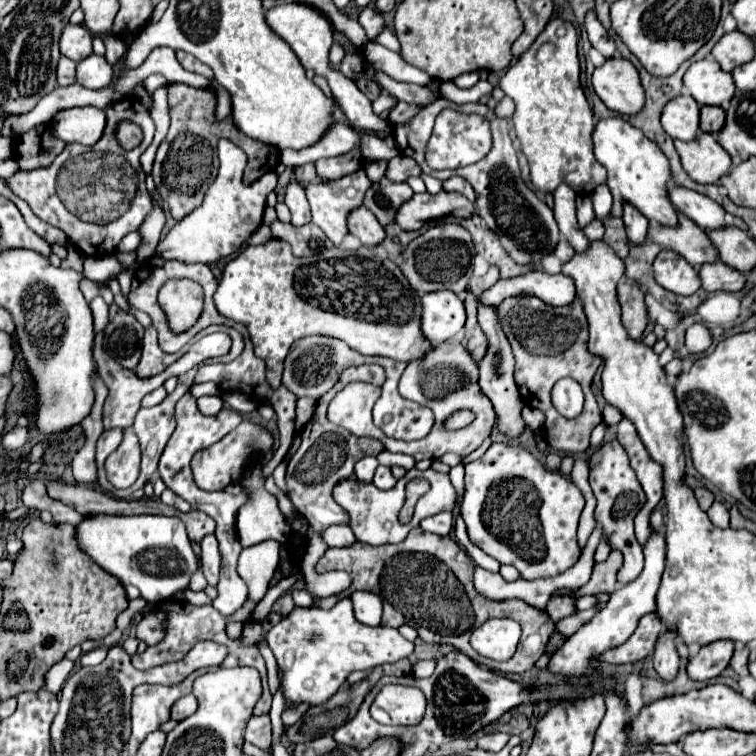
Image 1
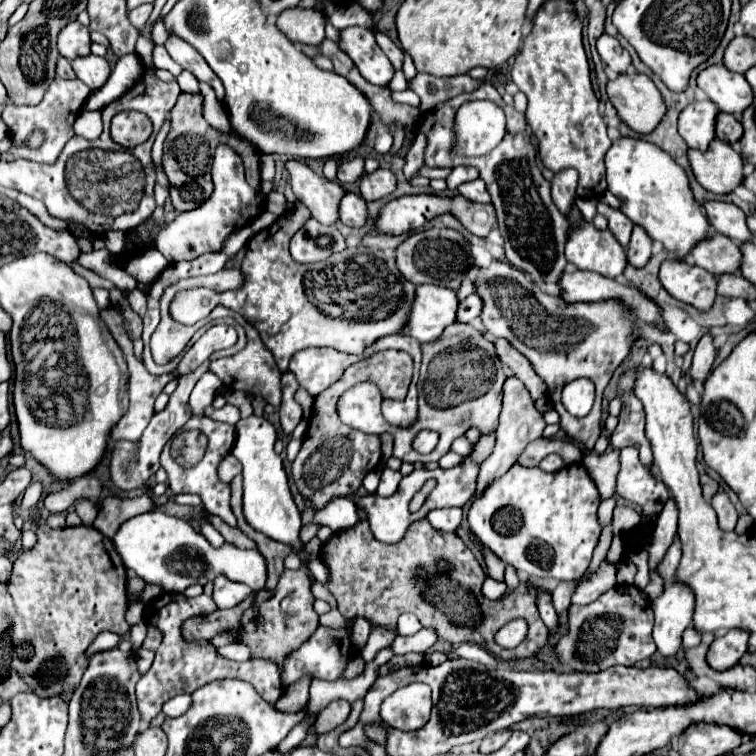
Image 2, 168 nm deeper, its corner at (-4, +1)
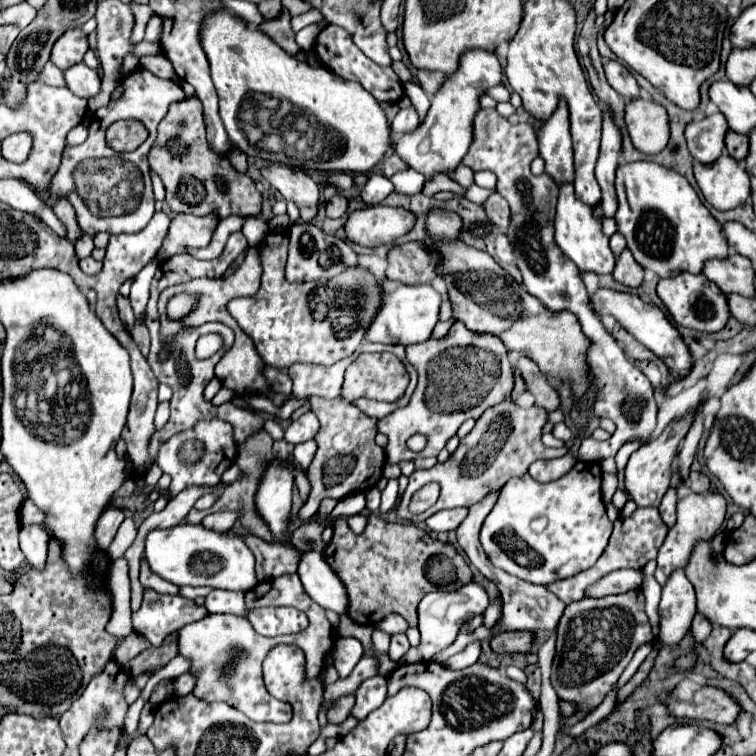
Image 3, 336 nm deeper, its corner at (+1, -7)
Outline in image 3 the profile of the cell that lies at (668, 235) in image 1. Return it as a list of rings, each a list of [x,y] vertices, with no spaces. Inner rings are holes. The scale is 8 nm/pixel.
[[[731,252],[723,260],[707,260],[703,266],[703,274],[719,286],[723,294],[737,292],[741,296],[755,294],[755,268],[749,258]]]

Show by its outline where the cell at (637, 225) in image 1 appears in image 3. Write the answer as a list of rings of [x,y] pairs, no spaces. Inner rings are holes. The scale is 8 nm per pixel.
[[[625,248],[617,260],[617,266],[613,270],[615,280],[619,280],[625,286],[637,288],[643,282],[643,266],[635,262],[633,254],[629,252],[629,248]]]

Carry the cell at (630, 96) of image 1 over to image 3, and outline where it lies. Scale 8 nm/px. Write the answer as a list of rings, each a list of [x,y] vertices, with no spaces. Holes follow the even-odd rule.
[[[643,98],[625,102],[625,126],[633,146],[643,154],[657,154],[669,140],[667,112],[659,102]]]

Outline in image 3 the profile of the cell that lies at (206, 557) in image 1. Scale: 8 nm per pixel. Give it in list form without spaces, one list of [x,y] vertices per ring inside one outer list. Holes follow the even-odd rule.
[[[219,512],[219,514],[209,514],[203,518],[201,526],[205,524],[205,528],[215,530],[215,532],[225,532],[229,530],[233,524],[237,522],[237,512]]]

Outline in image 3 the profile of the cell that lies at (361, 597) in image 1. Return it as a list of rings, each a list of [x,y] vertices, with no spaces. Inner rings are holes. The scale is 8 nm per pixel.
[[[339,638],[333,646],[333,660],[335,668],[339,672],[339,678],[347,678],[353,670],[353,666],[361,660],[363,646],[357,638]]]

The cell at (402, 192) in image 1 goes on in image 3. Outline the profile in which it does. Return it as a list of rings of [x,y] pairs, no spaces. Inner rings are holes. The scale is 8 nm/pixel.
[[[373,172],[367,184],[361,190],[361,198],[365,204],[381,204],[393,192],[393,184],[381,172]]]

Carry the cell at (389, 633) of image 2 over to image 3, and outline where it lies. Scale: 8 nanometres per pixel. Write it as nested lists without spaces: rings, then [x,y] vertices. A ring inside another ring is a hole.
[[[389,614],[389,616],[383,618],[375,628],[387,632],[389,636],[393,636],[393,634],[401,634],[401,632],[405,632],[405,630],[407,630],[407,622],[405,622],[399,614]]]

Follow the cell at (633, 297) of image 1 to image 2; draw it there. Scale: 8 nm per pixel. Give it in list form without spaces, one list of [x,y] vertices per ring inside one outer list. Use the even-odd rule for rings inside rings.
[[[492,260],[488,268],[480,270],[480,276],[474,278],[474,286],[476,294],[482,298],[482,330],[496,338],[506,338],[532,362],[538,376],[548,384],[548,398],[562,418],[560,426],[568,436],[584,442],[584,446],[592,450],[600,436],[602,392],[614,370],[630,352],[628,334],[634,330],[634,326],[624,320],[628,310],[616,300],[568,304],[560,296],[542,292],[528,282],[522,270],[516,270],[500,260]],[[576,378],[590,378],[596,386],[594,406],[584,418],[572,416],[560,400],[562,388]]]

